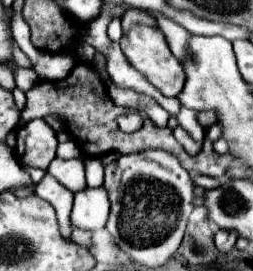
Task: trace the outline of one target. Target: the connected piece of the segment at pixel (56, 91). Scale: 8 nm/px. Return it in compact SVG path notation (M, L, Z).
M79 61L75 69L71 71L71 77L67 81L39 81L37 87L32 88L26 94L25 111L21 111L23 121L31 121L44 118L45 115L59 115L65 123L67 133L77 141L81 151L85 155L105 155L111 151L119 151L121 155L145 151L145 149L163 149L179 157L181 165L187 171L195 171L209 177L221 177L225 175L225 169L233 163L231 155L219 155L213 151L213 145L209 139L205 139L205 149L197 157L191 157L185 153L185 149L177 143L173 137L173 131L169 127L157 127L149 117L145 117L145 127L135 133L123 133L115 121L117 115L127 113L125 107L115 105L105 89L105 83L101 81L99 73L85 61Z

